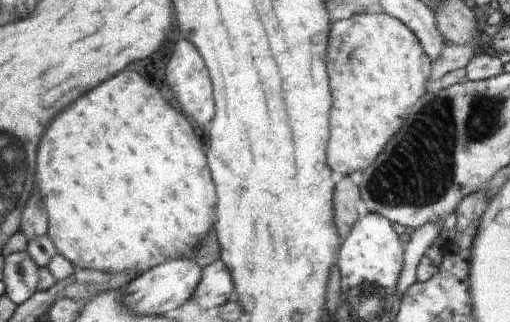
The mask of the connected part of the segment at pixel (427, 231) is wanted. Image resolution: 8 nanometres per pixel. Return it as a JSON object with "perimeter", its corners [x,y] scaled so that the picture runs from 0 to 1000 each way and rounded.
{"perimeter":[[[867,686],[859,693],[843,689],[835,702],[824,702],[816,714],[800,717],[804,745],[796,758],[796,820],[786,851],[786,870],[778,888],[778,913],[788,922],[792,907],[804,894],[806,882],[818,873],[816,848],[824,807],[835,792],[835,780],[843,770],[847,752],[861,730]]]}

